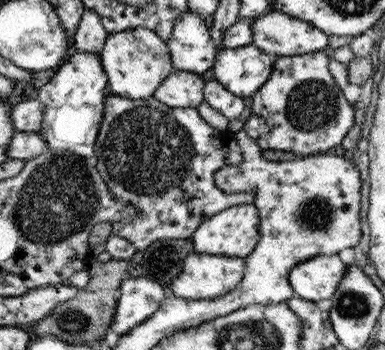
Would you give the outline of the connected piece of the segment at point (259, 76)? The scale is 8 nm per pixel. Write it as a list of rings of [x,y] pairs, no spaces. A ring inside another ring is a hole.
[[[257,45],[217,51],[213,65],[214,78],[230,93],[242,99],[260,91],[273,73],[274,56],[262,52]]]

